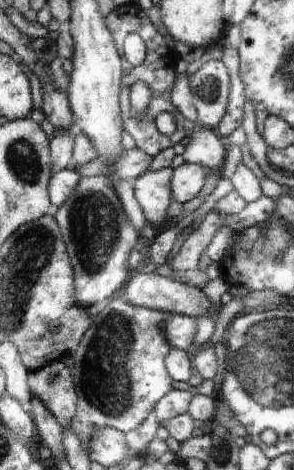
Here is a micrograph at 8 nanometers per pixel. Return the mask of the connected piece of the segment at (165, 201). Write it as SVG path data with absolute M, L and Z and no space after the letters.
M167 167L161 171L149 170L134 182L136 194L145 210L147 219L159 231L170 224L169 211L175 201L172 181L175 168Z

